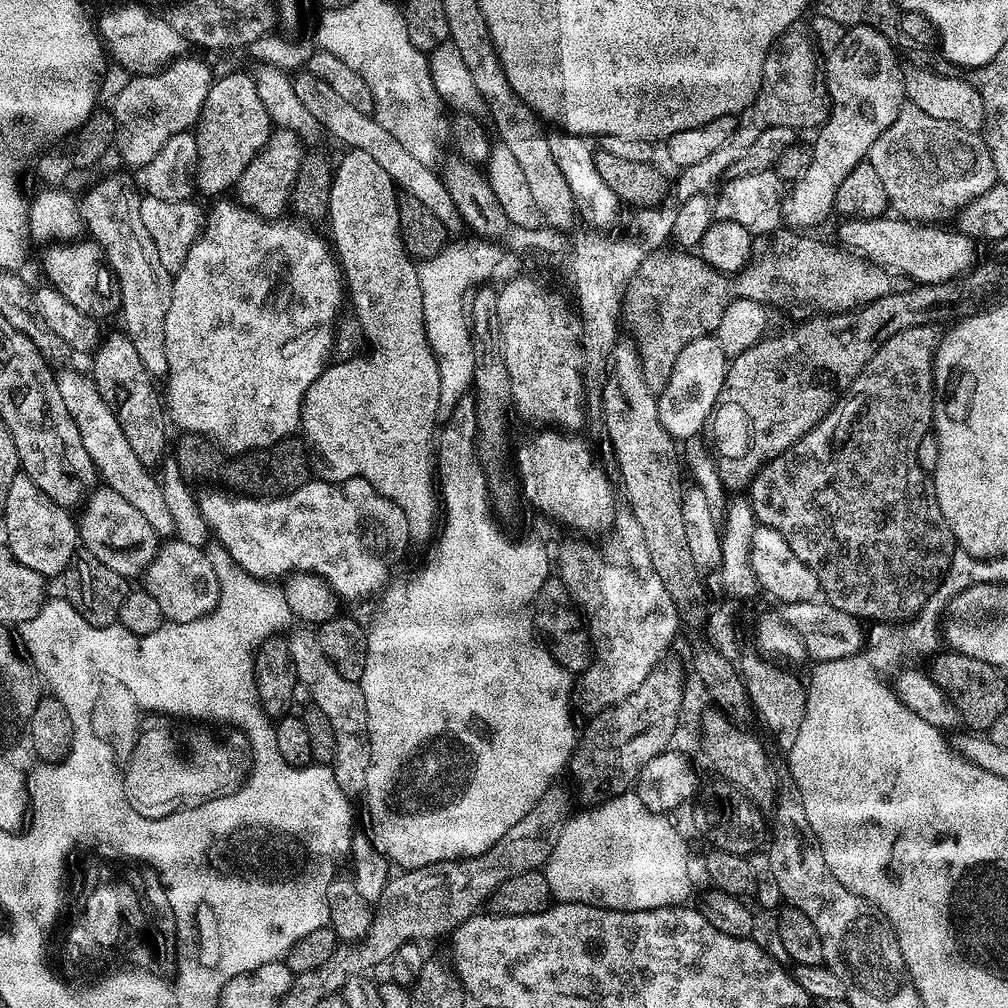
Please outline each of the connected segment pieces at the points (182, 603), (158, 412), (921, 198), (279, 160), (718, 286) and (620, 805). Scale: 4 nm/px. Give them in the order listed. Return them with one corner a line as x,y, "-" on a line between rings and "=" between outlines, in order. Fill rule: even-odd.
176,539
161,543
154,562
142,577
142,583
146,591
158,601
158,606
162,606
165,621
181,624
194,622
215,610
220,602
220,583
205,549
188,540
=
116,330
96,344
90,358
92,381
96,383
98,394
102,394
102,398
115,408
118,426
122,426
122,434
126,434
130,450
134,450
144,464
155,466
163,458
164,447
168,444
168,436
164,433
166,404
161,393
160,396
156,393
157,381
148,373
146,366
142,366
142,358
138,358
134,342
130,342
123,331
=
905,103
900,109
898,118
894,118
894,122
890,122
886,130
882,130
866,159
874,166
878,178
882,178
882,186
888,195
891,211
896,211
893,213
897,217
911,222
940,222
943,216
951,217
957,210
966,207
974,198
986,194
986,190
990,190
998,183
994,158
990,158
987,147
975,148
974,145
967,144
959,138
964,139
949,125
930,118
930,114
922,114
918,106
910,103
=
289,126
277,127
271,134
266,146
242,170
242,178
238,178
234,196
245,208
251,209
259,216
280,218
289,211
292,203
292,191
298,178
299,167
302,166
306,146
300,141
300,136
=
668,250
652,253
638,266
632,283
628,285
626,312
632,315
634,339
644,363
644,375
652,378
660,368
664,356
675,358
698,338
715,334
722,321
724,306
724,275
715,272
696,254
671,256
-
712,280
712,288
704,284
=
629,790
604,804
596,804
588,824
567,825
542,871
550,882
553,897
560,902
589,904
619,912
637,912
683,905
692,892
692,872
688,869
688,844
664,814
655,814

